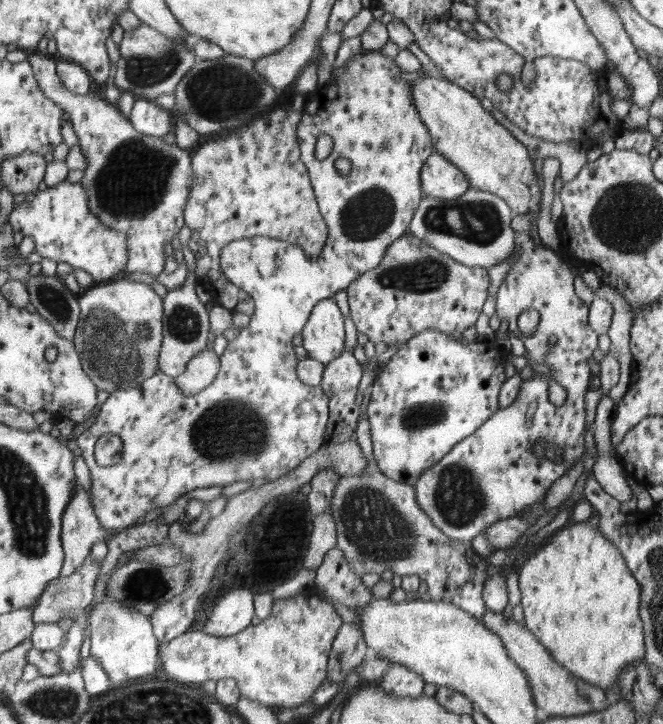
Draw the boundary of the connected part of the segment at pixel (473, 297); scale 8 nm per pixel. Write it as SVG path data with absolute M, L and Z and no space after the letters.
M406 233L389 247L385 258L376 268L360 275L346 289L349 313L357 330L366 334L373 343L386 342L398 349L422 331L440 330L446 335L458 336L470 326L474 326L482 312L488 286L490 278L484 268L462 264L461 261L427 245L421 237Z

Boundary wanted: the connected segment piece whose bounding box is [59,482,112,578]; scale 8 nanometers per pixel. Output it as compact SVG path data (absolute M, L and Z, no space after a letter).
M76 482L61 522L64 561L59 578L72 577L89 556L96 542L107 542L112 536L102 527L91 502L91 496Z

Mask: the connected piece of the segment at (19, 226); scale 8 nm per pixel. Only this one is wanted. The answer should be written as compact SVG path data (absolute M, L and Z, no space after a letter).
M62 181L44 191L37 191L30 201L14 204L9 216L9 224L14 232L22 232L30 236L35 242L35 251L41 258L55 260L57 263L66 263L73 269L86 270L95 281L108 280L125 272L126 263L129 262L128 236L122 231L116 231L106 226L100 217L89 207L89 195L84 185L80 182L70 183Z

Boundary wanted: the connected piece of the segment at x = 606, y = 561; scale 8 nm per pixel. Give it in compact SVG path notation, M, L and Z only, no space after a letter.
M588 521L570 524L570 526L562 527L555 531L547 541L540 545L540 548L534 556L522 564L522 568L518 571L519 587L522 592L522 608L526 620L526 629L537 635L538 640L549 650L552 656L564 665L574 676L581 677L582 680L588 682L588 684L597 685L598 688L607 689L616 686L618 682L618 676L626 670L626 668L634 668L634 664L640 664L645 662L644 654L646 649L644 648L644 626L642 619L639 615L640 606L640 586L634 579L634 576L628 571L625 565L624 556L622 552L614 546L614 542L610 542L602 532L600 526L592 526Z

